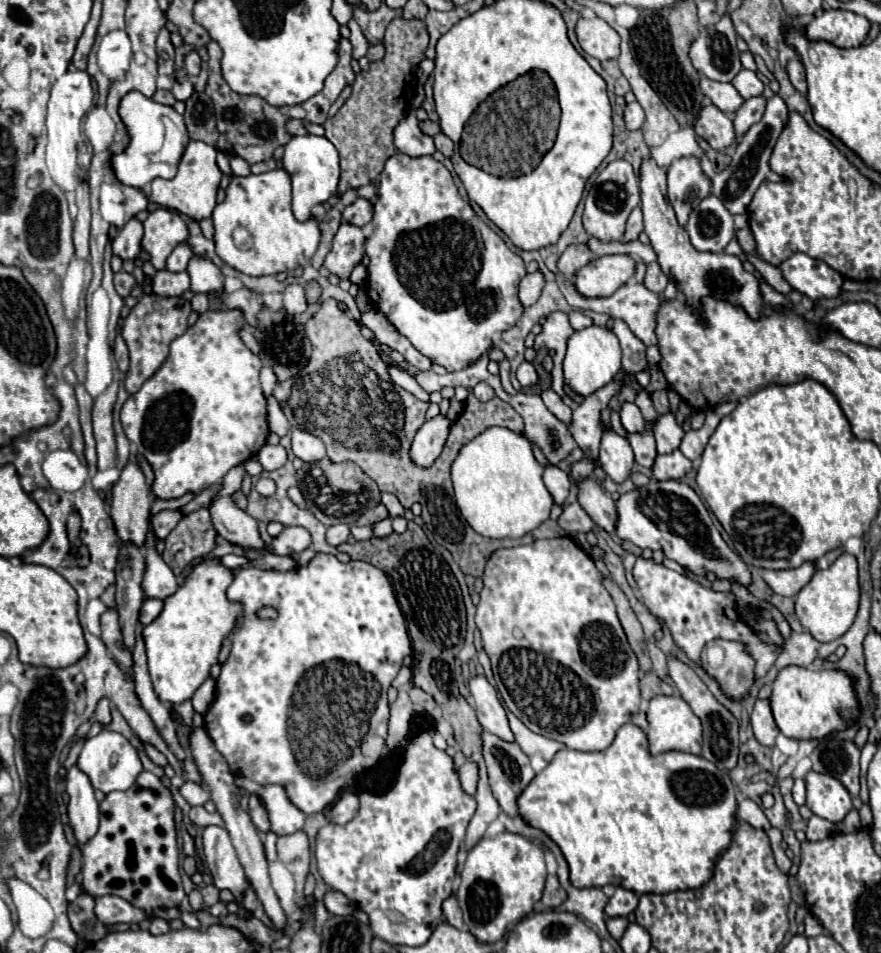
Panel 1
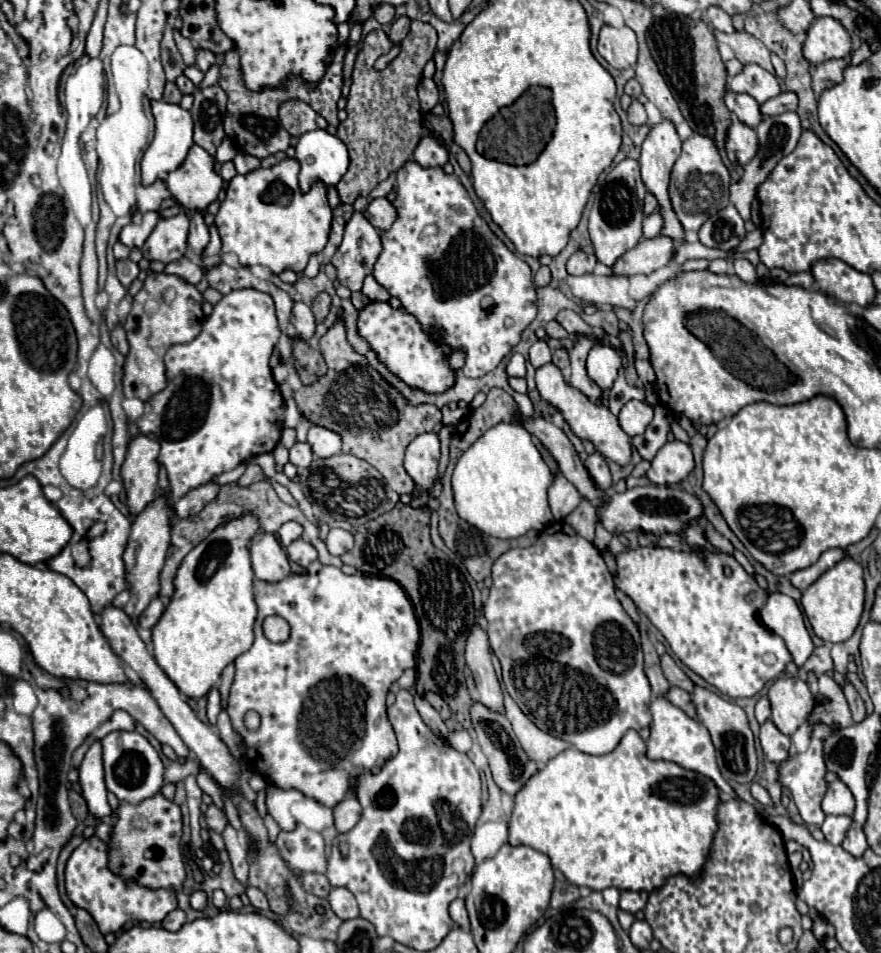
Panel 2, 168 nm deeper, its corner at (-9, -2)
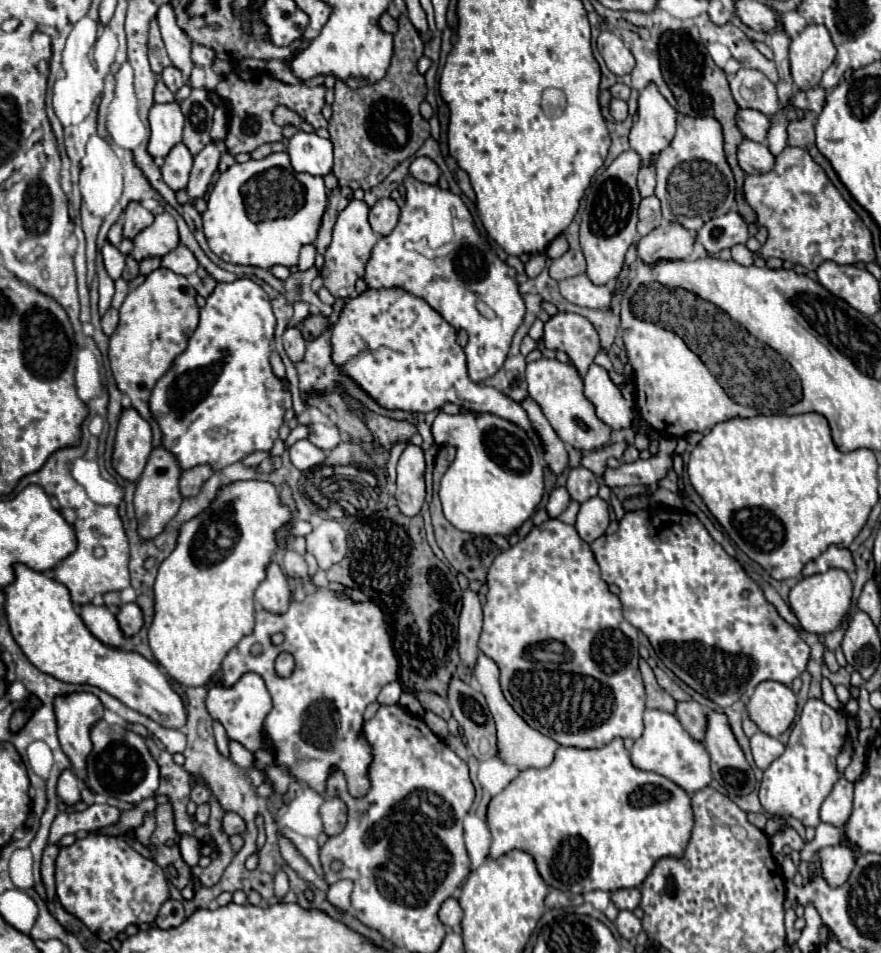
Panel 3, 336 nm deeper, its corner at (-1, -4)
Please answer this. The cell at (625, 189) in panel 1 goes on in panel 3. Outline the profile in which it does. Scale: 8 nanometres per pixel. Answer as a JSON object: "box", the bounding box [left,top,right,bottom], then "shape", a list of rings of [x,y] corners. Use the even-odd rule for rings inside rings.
{"box":[581,150,641,284],"shape":[[[635,150],[621,152],[605,172],[597,174],[585,192],[585,212],[581,214],[581,250],[587,260],[587,276],[593,284],[611,284],[623,266],[623,256],[635,240],[637,208],[641,202],[637,190],[641,158]]]}

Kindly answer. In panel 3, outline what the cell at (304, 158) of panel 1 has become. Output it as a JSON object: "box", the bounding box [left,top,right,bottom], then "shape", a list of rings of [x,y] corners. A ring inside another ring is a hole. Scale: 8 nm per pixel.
{"box":[287,132,333,176],"shape":[[[297,132],[289,140],[287,154],[297,172],[327,176],[333,170],[333,144],[327,138],[319,138],[315,132]]]}

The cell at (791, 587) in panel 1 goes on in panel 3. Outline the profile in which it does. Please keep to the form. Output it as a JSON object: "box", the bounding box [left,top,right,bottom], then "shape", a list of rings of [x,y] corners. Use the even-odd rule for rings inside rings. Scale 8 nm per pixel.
{"box":[801,546,853,578],"shape":[[[829,546],[819,558],[813,558],[801,572],[801,578],[809,578],[813,574],[825,572],[829,568],[841,568],[845,572],[853,572],[853,556],[847,548],[837,548],[837,546]]]}

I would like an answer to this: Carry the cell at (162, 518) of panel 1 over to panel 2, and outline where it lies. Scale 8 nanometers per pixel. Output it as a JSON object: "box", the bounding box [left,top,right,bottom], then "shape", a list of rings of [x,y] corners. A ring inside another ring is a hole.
{"box":[175,482,219,518],"shape":[[[207,482],[207,484],[201,484],[199,488],[191,488],[185,496],[181,496],[177,502],[175,502],[175,512],[179,518],[185,518],[185,516],[193,516],[197,514],[201,508],[205,508],[205,504],[209,504],[219,492],[219,484],[217,482]]]}

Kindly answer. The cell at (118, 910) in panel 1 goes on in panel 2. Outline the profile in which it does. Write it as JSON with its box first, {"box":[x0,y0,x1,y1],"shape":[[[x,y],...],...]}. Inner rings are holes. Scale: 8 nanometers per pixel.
{"box":[65,836,177,936],"shape":[[[93,836],[89,840],[83,840],[73,850],[73,854],[65,866],[67,896],[71,898],[71,902],[77,908],[87,910],[95,918],[103,936],[117,932],[125,922],[131,922],[131,920],[135,920],[135,922],[147,920],[151,924],[161,922],[173,908],[177,908],[177,896],[173,890],[167,890],[167,888],[153,890],[147,886],[139,886],[131,878],[113,874],[109,870],[109,850],[111,850],[111,846],[107,842]]]}

